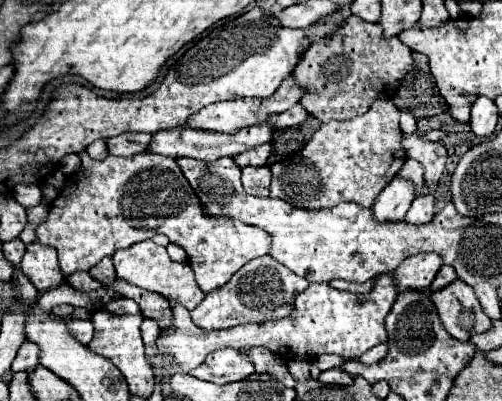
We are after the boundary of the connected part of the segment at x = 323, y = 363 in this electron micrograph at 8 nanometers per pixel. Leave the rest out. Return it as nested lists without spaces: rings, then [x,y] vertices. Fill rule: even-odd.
[[[322,355],[322,357],[318,357],[314,363],[316,363],[316,367],[318,367],[320,371],[328,371],[328,369],[332,369],[332,367],[340,367],[340,365],[344,363],[344,359],[338,357],[338,355]]]

